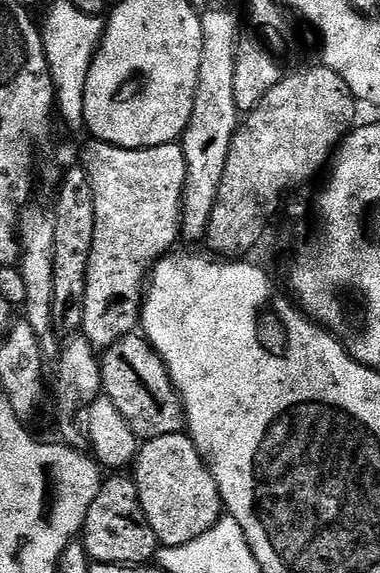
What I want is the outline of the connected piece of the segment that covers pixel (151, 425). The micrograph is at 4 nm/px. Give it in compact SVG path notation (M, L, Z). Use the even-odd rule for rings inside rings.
M142 335L122 337L113 343L101 357L103 393L125 415L129 427L143 441L152 441L161 435L184 432L183 400L171 381L165 363L151 342Z

